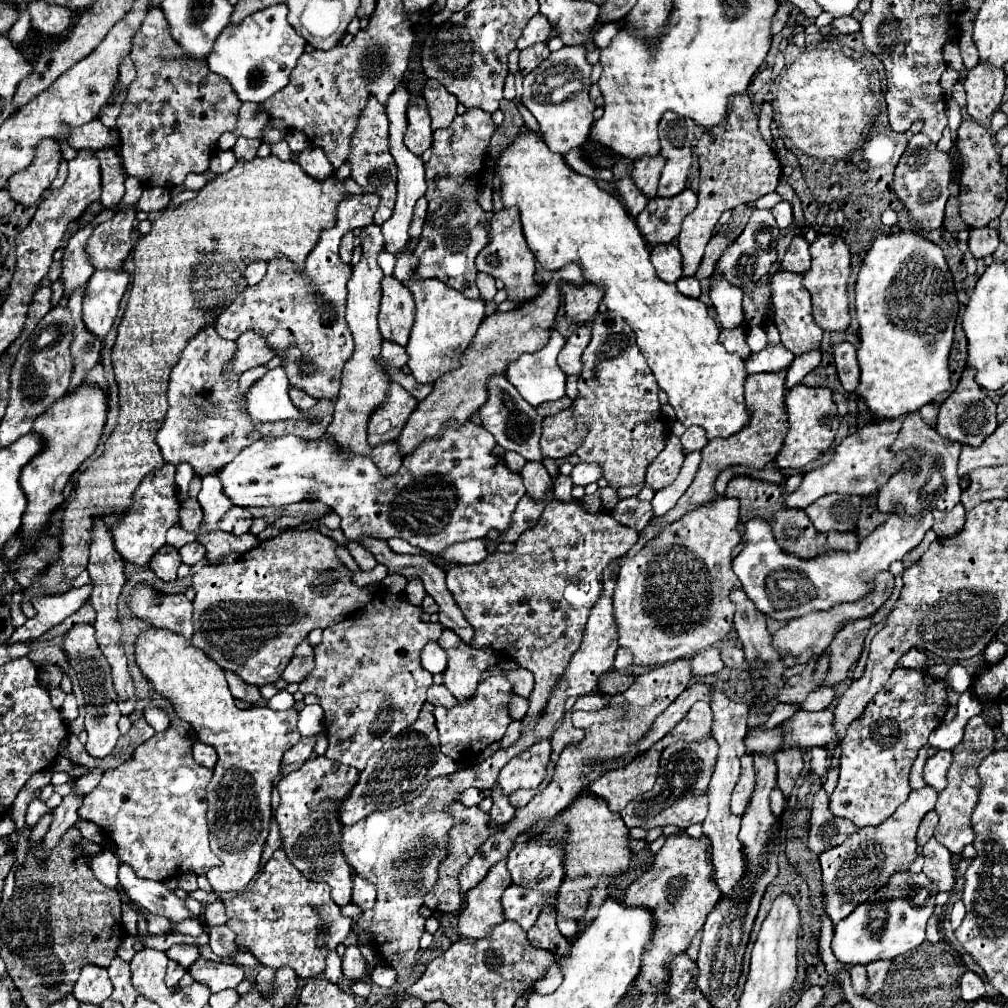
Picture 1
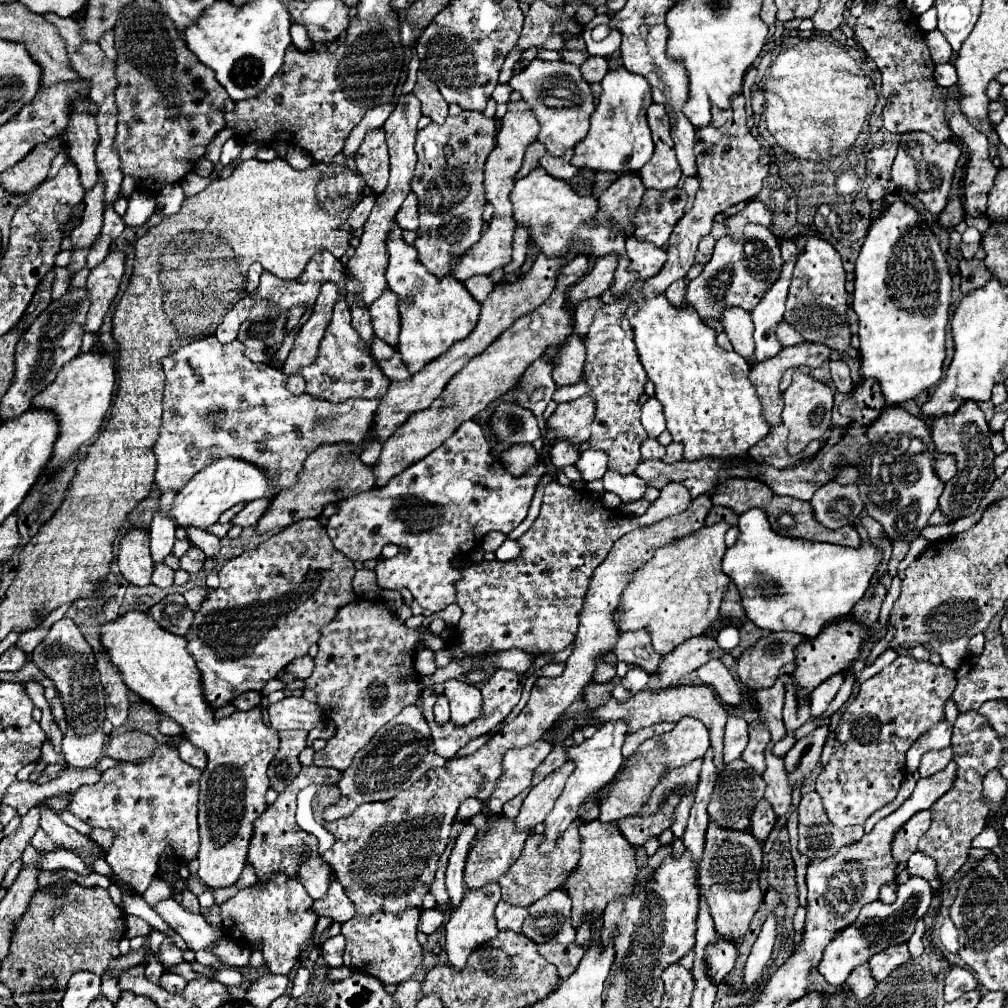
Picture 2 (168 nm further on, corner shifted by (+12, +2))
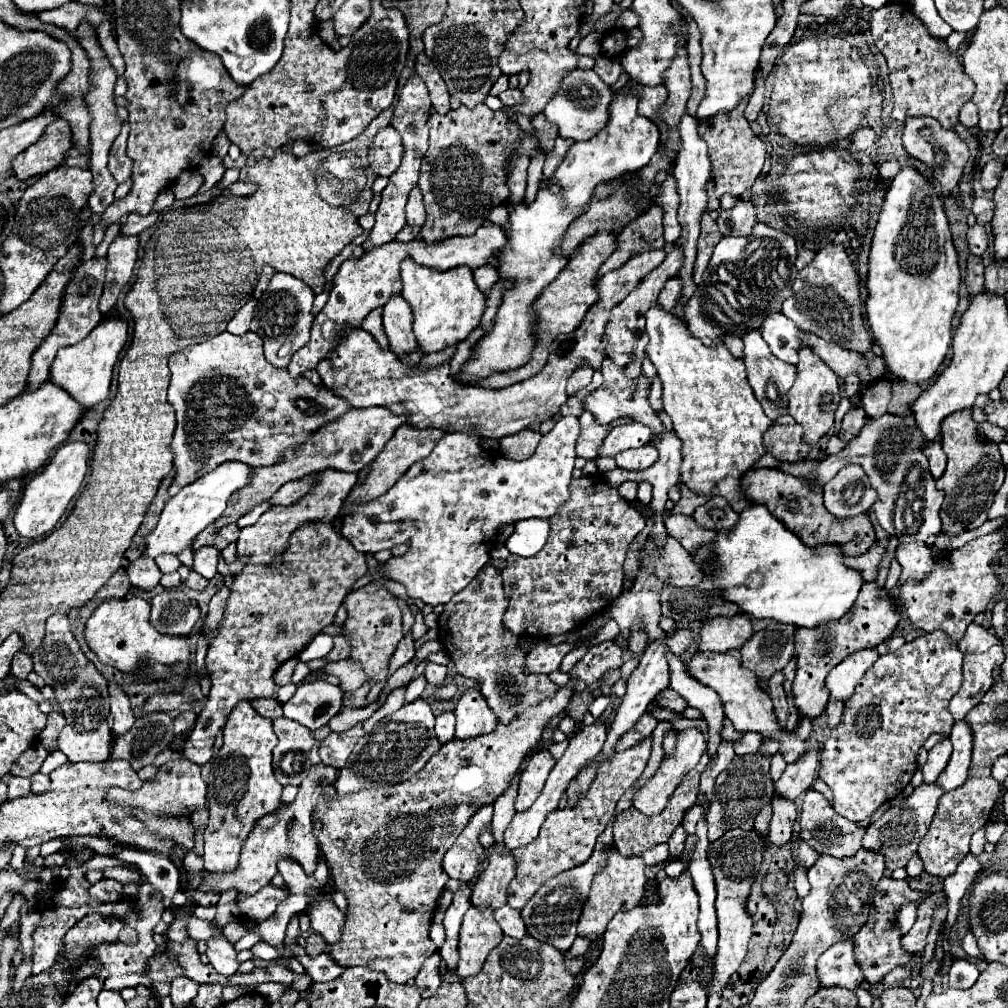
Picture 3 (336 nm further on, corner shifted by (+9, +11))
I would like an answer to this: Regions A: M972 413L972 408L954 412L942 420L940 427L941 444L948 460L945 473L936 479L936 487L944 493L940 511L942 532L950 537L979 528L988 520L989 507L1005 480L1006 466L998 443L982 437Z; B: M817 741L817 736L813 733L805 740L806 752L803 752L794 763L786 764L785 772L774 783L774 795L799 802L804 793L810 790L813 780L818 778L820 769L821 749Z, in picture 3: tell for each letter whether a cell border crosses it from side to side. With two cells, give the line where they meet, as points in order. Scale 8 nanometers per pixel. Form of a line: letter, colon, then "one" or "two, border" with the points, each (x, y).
A: one
B: one

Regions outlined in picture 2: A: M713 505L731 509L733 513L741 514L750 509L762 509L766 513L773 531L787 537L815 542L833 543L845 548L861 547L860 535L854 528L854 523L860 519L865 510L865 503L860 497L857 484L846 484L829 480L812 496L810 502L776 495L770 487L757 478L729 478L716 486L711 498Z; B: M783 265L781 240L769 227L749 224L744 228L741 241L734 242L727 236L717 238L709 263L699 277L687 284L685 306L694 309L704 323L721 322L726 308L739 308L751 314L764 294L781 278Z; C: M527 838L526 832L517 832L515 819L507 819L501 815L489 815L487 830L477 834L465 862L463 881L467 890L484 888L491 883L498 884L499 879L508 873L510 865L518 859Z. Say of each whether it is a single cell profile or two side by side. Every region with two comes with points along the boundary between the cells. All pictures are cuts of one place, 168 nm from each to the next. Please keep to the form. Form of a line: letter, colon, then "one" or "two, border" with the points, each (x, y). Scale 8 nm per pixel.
A: two, border (810, 502), (815, 518), (829, 528), (835, 529), (848, 523), (852, 524)
B: one
C: one

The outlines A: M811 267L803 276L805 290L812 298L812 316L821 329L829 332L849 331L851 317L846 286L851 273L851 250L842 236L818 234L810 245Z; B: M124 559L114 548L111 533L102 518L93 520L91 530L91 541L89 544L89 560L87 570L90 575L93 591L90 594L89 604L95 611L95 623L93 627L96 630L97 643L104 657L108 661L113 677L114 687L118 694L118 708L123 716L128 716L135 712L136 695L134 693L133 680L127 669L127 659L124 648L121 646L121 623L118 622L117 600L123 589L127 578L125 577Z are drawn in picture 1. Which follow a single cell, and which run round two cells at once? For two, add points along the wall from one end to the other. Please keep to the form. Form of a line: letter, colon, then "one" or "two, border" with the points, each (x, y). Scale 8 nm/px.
A: one
B: one

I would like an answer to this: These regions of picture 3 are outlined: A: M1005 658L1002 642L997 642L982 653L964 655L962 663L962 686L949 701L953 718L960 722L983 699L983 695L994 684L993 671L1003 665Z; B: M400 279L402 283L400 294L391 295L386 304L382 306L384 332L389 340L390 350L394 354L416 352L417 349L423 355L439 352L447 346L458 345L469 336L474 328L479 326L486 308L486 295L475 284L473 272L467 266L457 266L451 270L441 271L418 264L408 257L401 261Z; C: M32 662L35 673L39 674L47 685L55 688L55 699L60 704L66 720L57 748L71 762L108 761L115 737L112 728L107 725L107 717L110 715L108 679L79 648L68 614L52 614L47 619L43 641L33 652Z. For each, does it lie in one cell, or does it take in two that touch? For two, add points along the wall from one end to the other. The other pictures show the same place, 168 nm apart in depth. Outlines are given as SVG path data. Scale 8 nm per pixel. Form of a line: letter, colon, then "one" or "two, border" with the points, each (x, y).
A: one
B: two, border (400, 294), (410, 308), (412, 332), (418, 348)
C: one

